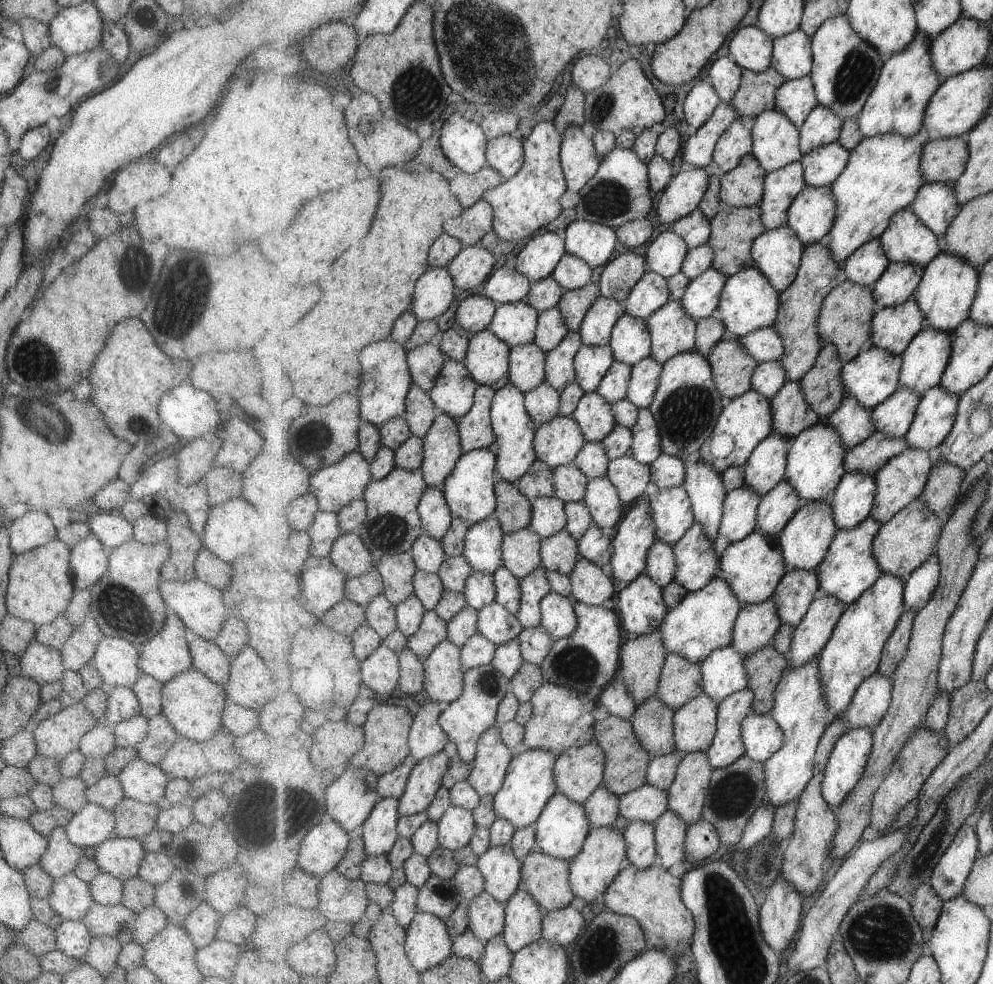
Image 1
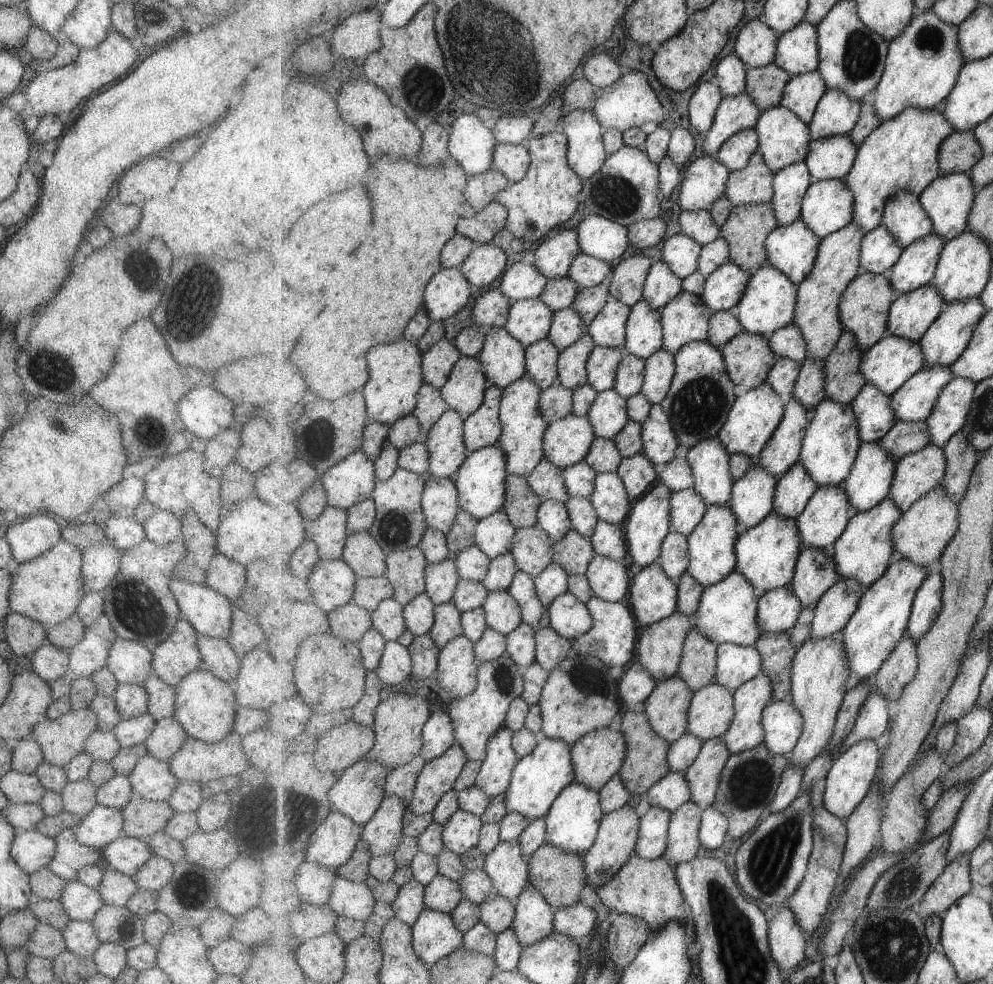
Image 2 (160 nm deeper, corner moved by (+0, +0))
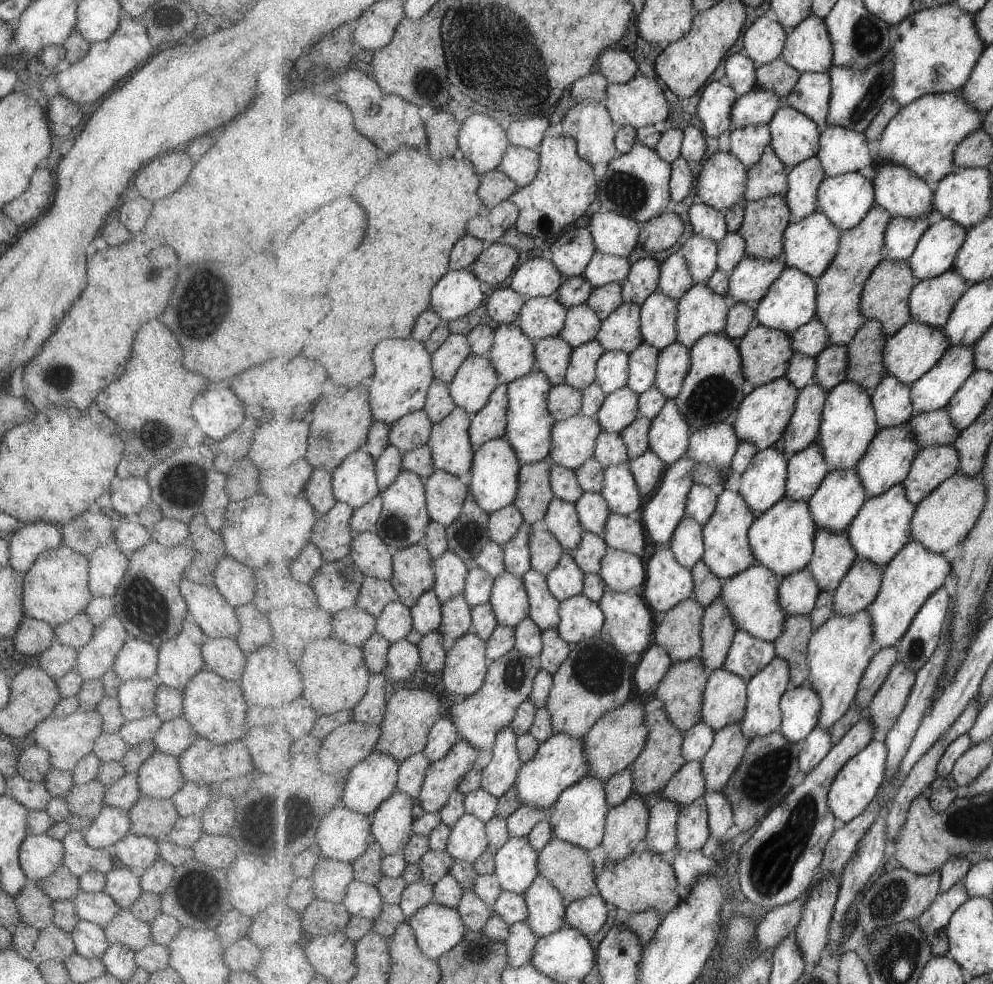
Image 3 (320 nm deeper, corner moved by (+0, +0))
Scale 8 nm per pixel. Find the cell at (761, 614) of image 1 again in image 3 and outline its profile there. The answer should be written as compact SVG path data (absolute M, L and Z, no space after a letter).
M809 567L782 578L780 603L788 616L810 615L821 595L821 585Z

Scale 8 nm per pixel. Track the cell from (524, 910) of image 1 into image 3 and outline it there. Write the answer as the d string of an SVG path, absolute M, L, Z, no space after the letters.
M540 874L524 895L529 907L527 922L537 936L552 935L567 924L565 897L547 877Z

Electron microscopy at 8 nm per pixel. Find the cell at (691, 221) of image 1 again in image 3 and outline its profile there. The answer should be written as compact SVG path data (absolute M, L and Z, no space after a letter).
M695 201L689 210L694 233L721 242L729 233L726 211L713 205Z

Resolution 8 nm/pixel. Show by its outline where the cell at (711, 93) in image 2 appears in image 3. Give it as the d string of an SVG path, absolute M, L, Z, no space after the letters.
M713 81L704 88L697 116L707 135L717 138L727 130L731 132L733 111L739 98L738 92L731 85L725 86L719 81Z

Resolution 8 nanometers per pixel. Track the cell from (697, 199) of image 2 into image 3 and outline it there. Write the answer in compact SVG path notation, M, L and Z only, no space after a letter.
M717 151L704 163L696 188L696 201L728 211L736 204L747 202L748 168L731 151Z

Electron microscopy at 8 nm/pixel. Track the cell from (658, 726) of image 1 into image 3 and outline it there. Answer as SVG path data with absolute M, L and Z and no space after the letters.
M697 655L686 661L675 661L656 688L657 698L664 700L662 708L668 712L673 724L676 724L677 728L684 733L696 727L703 720L704 692L708 686L710 674L704 660Z

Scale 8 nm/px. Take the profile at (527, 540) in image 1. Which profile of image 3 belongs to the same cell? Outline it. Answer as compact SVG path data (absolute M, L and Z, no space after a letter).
M543 525L533 527L530 549L532 568L546 576L556 570L566 553L560 540Z

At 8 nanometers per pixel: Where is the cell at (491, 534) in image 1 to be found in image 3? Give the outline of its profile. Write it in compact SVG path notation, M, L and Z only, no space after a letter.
M515 503L495 511L491 514L489 523L491 541L505 546L521 530L525 522L521 509Z

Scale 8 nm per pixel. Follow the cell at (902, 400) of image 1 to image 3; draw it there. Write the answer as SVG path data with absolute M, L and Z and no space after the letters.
M972 344L951 346L951 350L935 368L912 384L912 401L915 413L930 413L945 408L952 402L953 396L961 390L961 387L972 378L977 369L976 348Z

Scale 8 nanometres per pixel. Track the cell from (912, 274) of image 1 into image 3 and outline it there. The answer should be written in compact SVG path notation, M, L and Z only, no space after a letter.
M941 217L933 222L908 259L917 278L924 281L953 269L968 238L968 230L952 218Z

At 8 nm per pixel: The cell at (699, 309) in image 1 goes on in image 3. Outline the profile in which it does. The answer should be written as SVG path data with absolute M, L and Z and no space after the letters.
M747 255L730 274L730 294L727 299L731 304L749 303L757 307L787 268L789 266L785 260L779 262L777 259Z

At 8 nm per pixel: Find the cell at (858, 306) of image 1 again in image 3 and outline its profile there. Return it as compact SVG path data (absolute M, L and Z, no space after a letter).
M885 259L865 283L864 298L862 299L865 316L869 319L880 320L884 324L887 336L892 337L897 334L914 319L909 299L913 288L919 284L919 281L908 260Z

